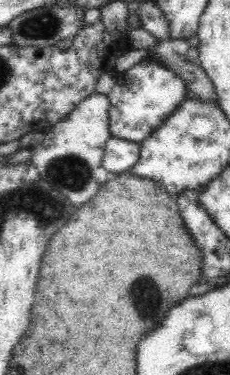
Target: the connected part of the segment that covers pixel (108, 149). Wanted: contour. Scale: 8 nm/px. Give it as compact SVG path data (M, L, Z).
M111 136L107 140L101 164L112 175L130 171L139 159L139 152L138 143Z

